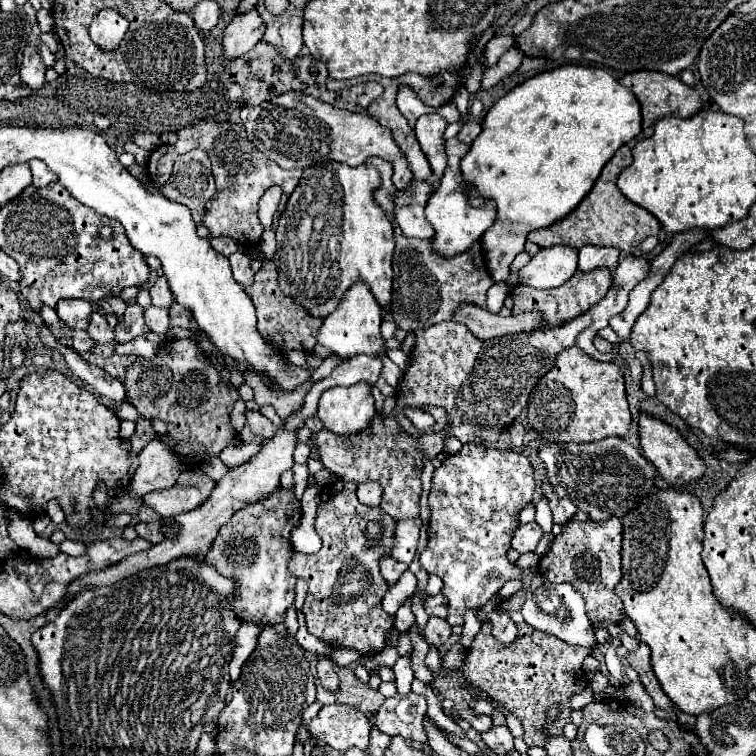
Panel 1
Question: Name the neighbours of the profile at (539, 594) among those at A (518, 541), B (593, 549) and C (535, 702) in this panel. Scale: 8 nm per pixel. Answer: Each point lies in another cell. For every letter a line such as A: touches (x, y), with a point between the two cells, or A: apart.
A: apart
B: touches (576, 589)
C: touches (548, 632)

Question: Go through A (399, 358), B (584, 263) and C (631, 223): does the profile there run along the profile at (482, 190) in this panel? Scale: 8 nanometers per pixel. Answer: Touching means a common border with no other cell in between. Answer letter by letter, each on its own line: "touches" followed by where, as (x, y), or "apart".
A: apart
B: apart
C: touches (581, 199)

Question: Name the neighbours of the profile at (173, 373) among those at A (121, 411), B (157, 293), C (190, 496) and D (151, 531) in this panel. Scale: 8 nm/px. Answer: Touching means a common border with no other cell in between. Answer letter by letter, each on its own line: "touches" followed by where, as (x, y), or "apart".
A: touches (134, 407)
B: apart
C: touches (191, 469)
D: apart

